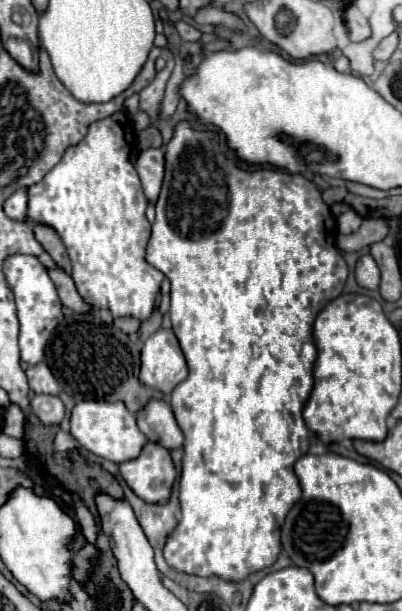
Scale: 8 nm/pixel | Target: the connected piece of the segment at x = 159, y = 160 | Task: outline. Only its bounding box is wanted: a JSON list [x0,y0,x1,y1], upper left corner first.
[137,148,163,202]

